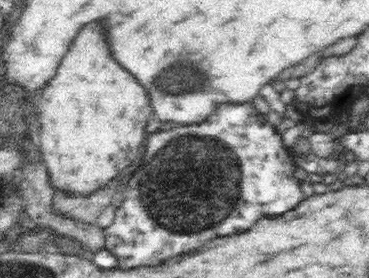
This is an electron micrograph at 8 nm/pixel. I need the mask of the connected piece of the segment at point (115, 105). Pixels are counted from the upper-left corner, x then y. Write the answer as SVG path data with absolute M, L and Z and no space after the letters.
M98 22L86 24L78 36L74 38L68 54L58 64L56 74L39 89L40 98L35 107L34 115L38 121L38 148L41 160L47 166L51 183L57 190L67 190L75 194L88 194L108 180L118 176L130 162L136 158L140 146L144 145L144 138L149 128L146 127L148 116L154 116L154 110L148 92L138 80L118 64L108 50L106 34Z

